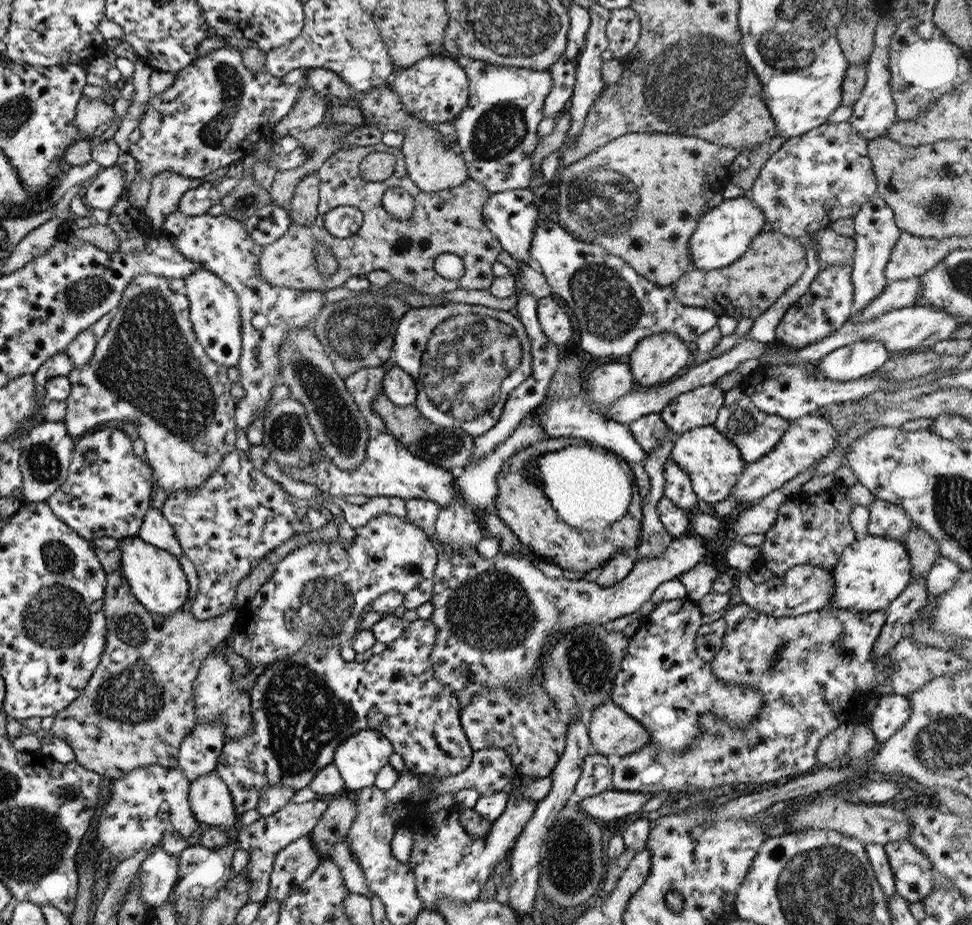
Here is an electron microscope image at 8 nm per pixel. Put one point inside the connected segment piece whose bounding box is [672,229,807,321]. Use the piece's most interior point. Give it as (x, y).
(774, 262)

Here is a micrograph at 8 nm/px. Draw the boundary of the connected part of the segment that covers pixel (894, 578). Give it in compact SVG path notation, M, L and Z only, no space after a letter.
M868 534L844 549L834 572L834 594L827 608L844 608L855 612L876 612L889 604L912 581L912 564L904 542Z

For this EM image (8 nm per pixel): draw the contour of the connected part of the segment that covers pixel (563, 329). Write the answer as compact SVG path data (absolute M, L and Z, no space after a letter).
M552 296L542 298L537 302L537 319L542 332L555 345L563 345L571 340L570 319Z

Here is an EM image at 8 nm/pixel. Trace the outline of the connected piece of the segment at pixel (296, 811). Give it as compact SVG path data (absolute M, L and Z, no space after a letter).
M322 797L305 801L304 803L288 803L284 808L270 816L261 816L258 821L251 825L241 825L238 828L236 840L237 848L246 849L250 853L250 860L247 862L249 868L250 903L264 903L269 891L270 875L273 871L273 862L276 853L288 846L291 842L304 837L316 826L318 819L328 808L330 800L324 800Z

